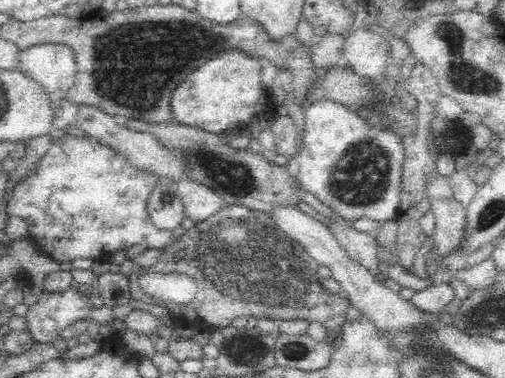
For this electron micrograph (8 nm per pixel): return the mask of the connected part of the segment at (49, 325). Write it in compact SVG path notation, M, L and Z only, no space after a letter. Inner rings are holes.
M72 286L64 291L54 293L45 292L41 294L34 305L30 306L26 315L26 332L34 339L35 343L49 343L59 339L60 333L72 324L74 320L82 318L90 319L89 313L94 309L88 297L80 290Z

